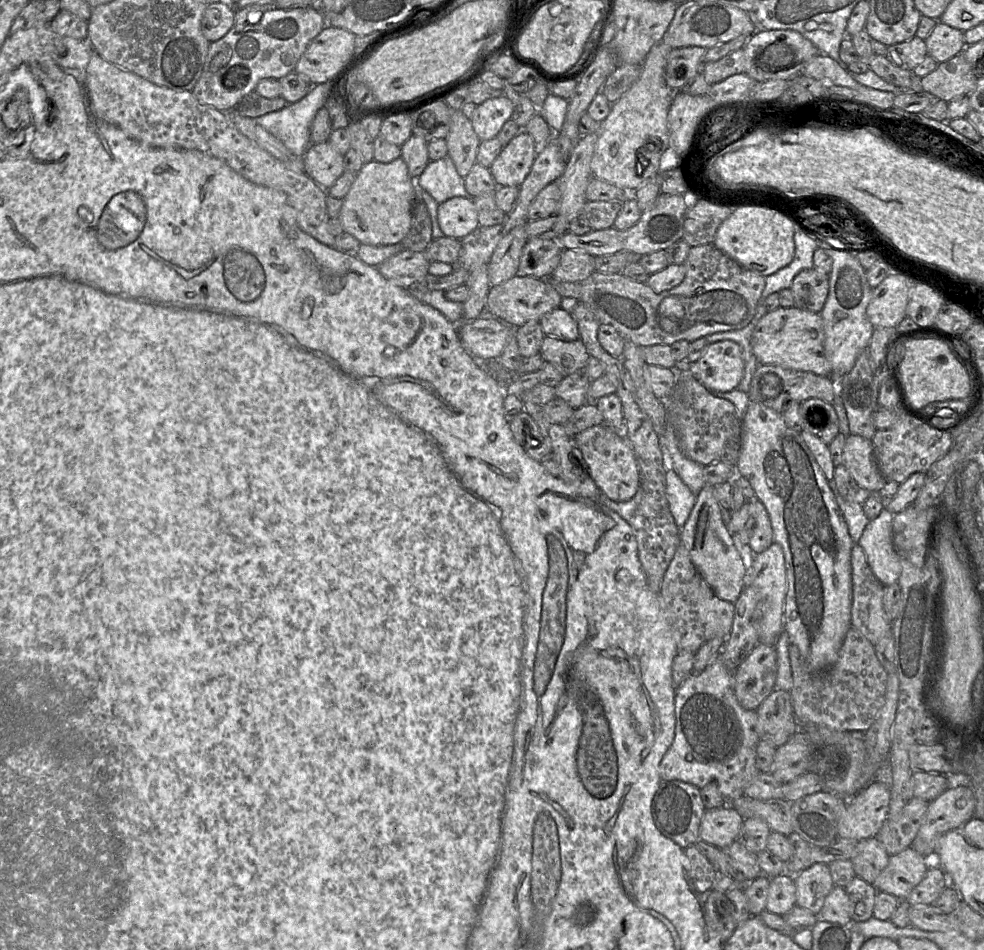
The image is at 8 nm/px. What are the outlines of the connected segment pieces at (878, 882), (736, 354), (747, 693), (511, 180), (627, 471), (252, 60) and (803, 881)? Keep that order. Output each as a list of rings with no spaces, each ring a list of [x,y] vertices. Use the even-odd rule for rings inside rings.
[[[912,847],[892,855],[888,865],[872,884],[878,892],[892,894],[905,900],[911,890],[925,877],[929,860]]]
[[[725,340],[709,344],[697,362],[685,367],[709,391],[730,392],[741,382],[745,363],[740,345]]]
[[[759,643],[734,671],[734,692],[746,710],[756,710],[775,690],[777,654],[775,646]]]
[[[521,130],[505,145],[489,167],[497,186],[519,187],[529,174],[536,158],[531,135]]]
[[[605,424],[589,427],[574,438],[598,489],[612,501],[625,502],[632,499],[639,489],[640,475],[634,451],[628,440]]]
[[[318,6],[267,8],[256,25],[233,26],[221,39],[211,42],[203,72],[191,93],[202,104],[219,111],[234,111],[243,96],[264,78],[279,80],[294,72],[309,43],[324,29],[324,13]]]
[[[815,863],[794,877],[796,905],[818,915],[834,882],[828,864]]]

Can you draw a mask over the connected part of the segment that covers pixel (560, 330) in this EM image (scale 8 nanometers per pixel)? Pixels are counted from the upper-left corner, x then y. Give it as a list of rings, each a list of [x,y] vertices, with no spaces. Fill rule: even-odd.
[[[566,304],[542,316],[540,324],[544,334],[547,336],[563,341],[580,339],[578,325]]]

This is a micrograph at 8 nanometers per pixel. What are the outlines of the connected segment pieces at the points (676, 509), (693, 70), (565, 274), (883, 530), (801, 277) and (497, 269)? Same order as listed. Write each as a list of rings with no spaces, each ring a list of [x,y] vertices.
[[[673,470],[666,473],[666,494],[674,522],[682,529],[696,503],[696,495]]]
[[[696,46],[671,50],[664,69],[664,79],[673,92],[680,91],[689,79],[701,72],[702,58],[706,51]]]
[[[563,249],[558,266],[551,274],[565,282],[581,282],[595,272],[595,257],[583,250]]]
[[[884,508],[877,518],[868,523],[861,538],[857,542],[864,550],[868,564],[874,575],[884,586],[897,583],[902,570],[898,554],[893,543],[894,515],[895,514]]]
[[[816,269],[800,271],[790,287],[797,309],[820,313],[829,293],[829,275]]]
[[[526,224],[515,226],[498,243],[488,263],[488,276],[491,286],[499,285],[518,275],[522,250],[528,241]]]

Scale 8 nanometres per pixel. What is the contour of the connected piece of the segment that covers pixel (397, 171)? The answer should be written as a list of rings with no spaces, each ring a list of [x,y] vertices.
[[[401,157],[389,163],[372,160],[363,164],[356,174],[343,198],[338,219],[344,232],[354,236],[361,244],[379,246],[400,243],[411,226],[416,191],[417,186]]]

